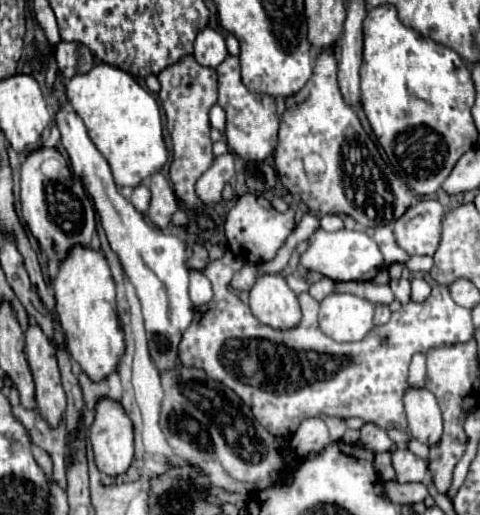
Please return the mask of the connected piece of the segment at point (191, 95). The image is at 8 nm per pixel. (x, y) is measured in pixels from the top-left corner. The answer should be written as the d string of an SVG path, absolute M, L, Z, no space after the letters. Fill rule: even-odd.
M184 56L178 60L178 64L172 64L170 68L164 68L158 74L160 80L160 100L162 108L166 112L166 128L172 138L172 164L170 164L170 180L172 188L176 192L176 198L182 200L194 214L196 224L200 230L214 230L216 224L210 216L206 216L204 202L196 196L194 184L196 180L210 168L214 154L212 154L212 140L210 140L210 120L208 110L218 100L218 86L216 86L216 70L214 68L202 68L194 56Z

